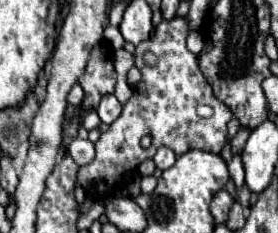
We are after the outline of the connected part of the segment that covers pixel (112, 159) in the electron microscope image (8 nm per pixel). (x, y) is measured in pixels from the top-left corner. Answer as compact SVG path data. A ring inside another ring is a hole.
M175 16L173 20L161 20L157 30L143 40L135 50L135 66L141 70L141 82L133 88L131 98L125 102L121 116L109 126L107 132L95 142L97 156L87 166L77 172L77 186L81 186L93 202L113 198L117 192L127 188L137 176L137 166L151 160L159 146L169 146L175 154L185 154L187 150L211 150L219 154L227 142L227 122L231 120L231 110L217 100L207 78L199 68L199 54L189 52L185 40L191 32L189 20L185 16ZM151 50L157 56L157 66L149 68L143 62L143 52ZM207 104L213 108L211 118L201 118L197 106ZM145 134L153 136L153 144L145 150L141 148L141 138Z

